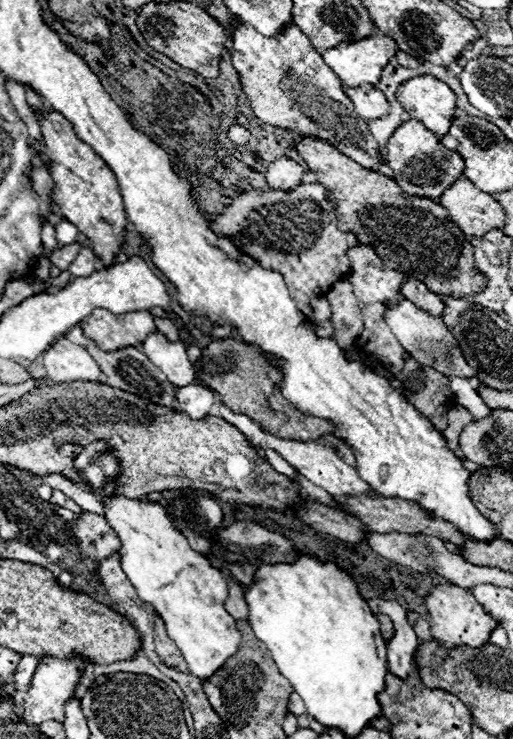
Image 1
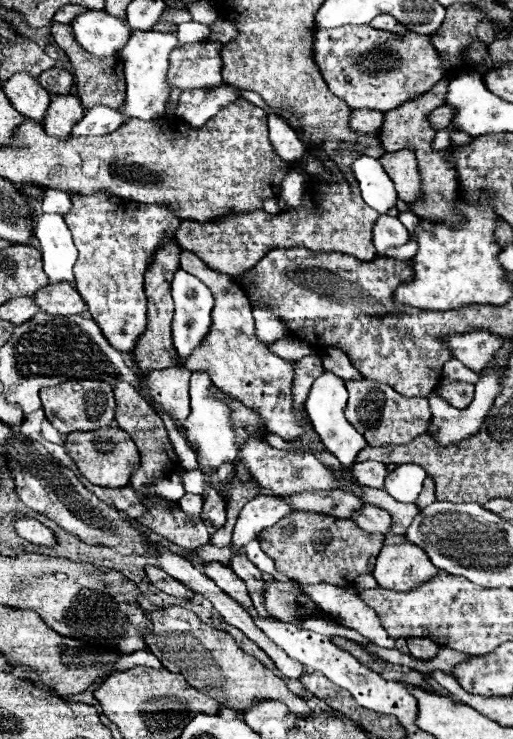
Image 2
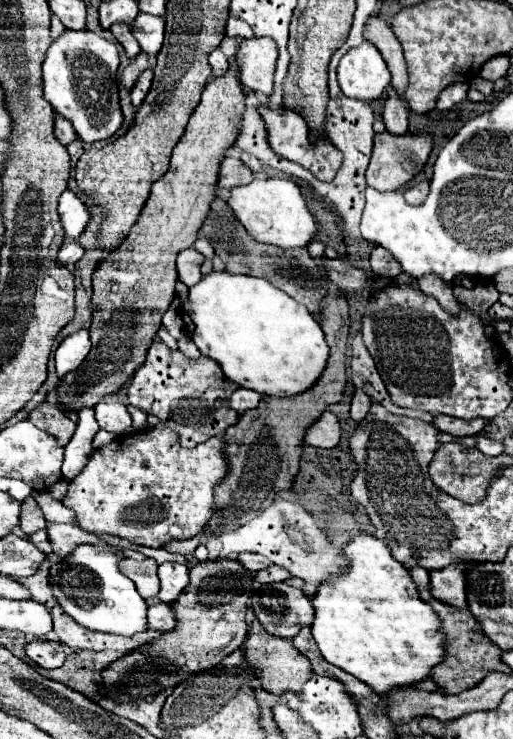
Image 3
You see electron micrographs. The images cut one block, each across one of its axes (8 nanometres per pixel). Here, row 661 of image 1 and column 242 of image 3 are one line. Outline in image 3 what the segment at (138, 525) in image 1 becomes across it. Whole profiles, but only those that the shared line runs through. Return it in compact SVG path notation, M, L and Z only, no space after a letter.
M254 178L250 184L230 190L226 202L248 234L264 244L274 244L278 248L306 246L318 230L300 188L288 178Z

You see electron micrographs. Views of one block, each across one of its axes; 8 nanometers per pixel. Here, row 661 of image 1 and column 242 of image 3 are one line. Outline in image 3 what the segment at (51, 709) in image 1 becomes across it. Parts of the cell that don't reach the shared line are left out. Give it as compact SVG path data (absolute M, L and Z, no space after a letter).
M270 38L242 40L238 46L240 82L254 92L272 94L272 80L276 68L278 50Z

